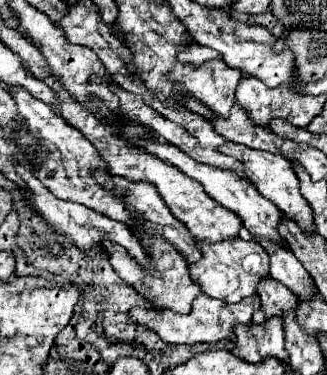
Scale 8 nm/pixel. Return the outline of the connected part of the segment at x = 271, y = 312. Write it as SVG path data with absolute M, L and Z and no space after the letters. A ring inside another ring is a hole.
M270 277L258 285L258 295L266 319L282 317L286 311L294 311L298 307L298 297Z

